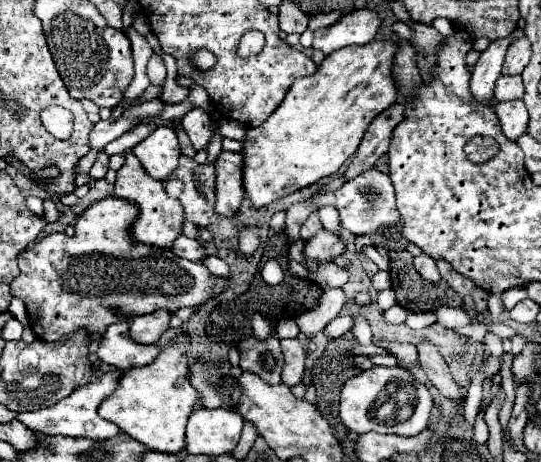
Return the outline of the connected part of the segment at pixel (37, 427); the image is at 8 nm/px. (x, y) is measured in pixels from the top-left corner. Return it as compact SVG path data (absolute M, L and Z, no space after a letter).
M107 371L99 377L99 381L95 383L87 383L83 387L77 387L69 397L61 399L59 403L55 403L53 407L47 409L39 409L39 411L31 411L31 413L19 413L17 419L21 423L25 423L31 431L41 431L47 435L69 435L69 437L89 437L95 441L105 441L111 439L115 435L119 435L119 427L115 423L103 423L103 419L97 413L99 403L113 395L115 389L119 387L119 379L123 377L123 371Z

